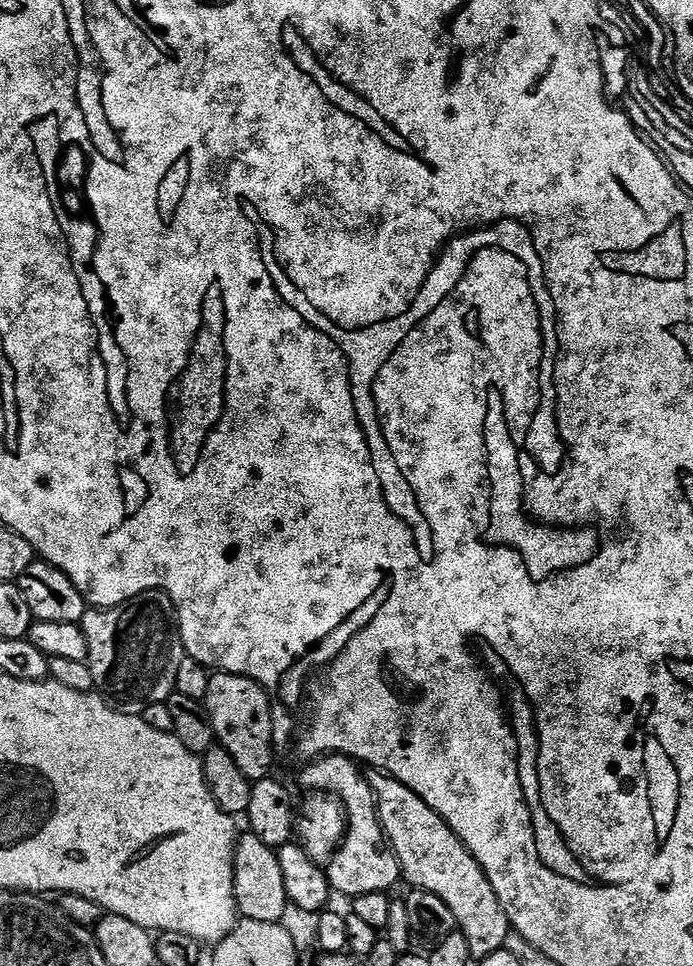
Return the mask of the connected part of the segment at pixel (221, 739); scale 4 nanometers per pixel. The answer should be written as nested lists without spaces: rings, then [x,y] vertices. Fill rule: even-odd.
[[[229,672],[209,675],[206,699],[208,717],[219,747],[225,748],[234,763],[250,781],[267,780],[273,775],[272,760],[272,704],[268,693],[248,676],[235,676]]]

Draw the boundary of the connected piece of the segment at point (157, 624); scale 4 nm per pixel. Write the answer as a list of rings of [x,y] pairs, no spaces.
[[[143,592],[133,600],[113,608],[89,607],[84,613],[82,627],[88,647],[86,663],[94,674],[96,688],[109,701],[120,706],[162,704],[177,691],[179,667],[182,666],[186,653],[184,640],[180,637],[180,622],[176,619],[176,607],[167,592]]]

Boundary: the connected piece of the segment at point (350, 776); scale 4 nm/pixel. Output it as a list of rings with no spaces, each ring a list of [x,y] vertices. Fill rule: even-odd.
[[[339,754],[319,757],[305,765],[300,776],[300,784],[313,793],[331,793],[343,804],[347,817],[347,831],[339,848],[327,861],[326,871],[333,893],[340,892],[345,898],[362,894],[391,893],[396,883],[401,883],[400,860],[392,851],[384,828],[380,825],[380,814],[376,795],[367,775],[357,761]]]

